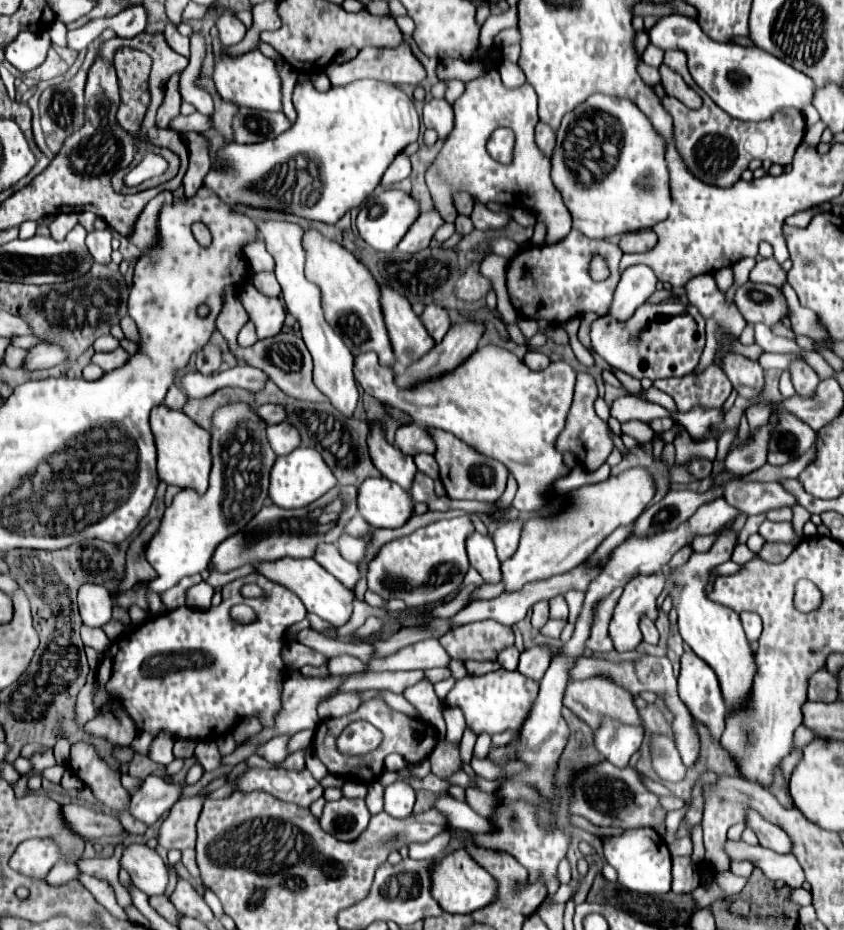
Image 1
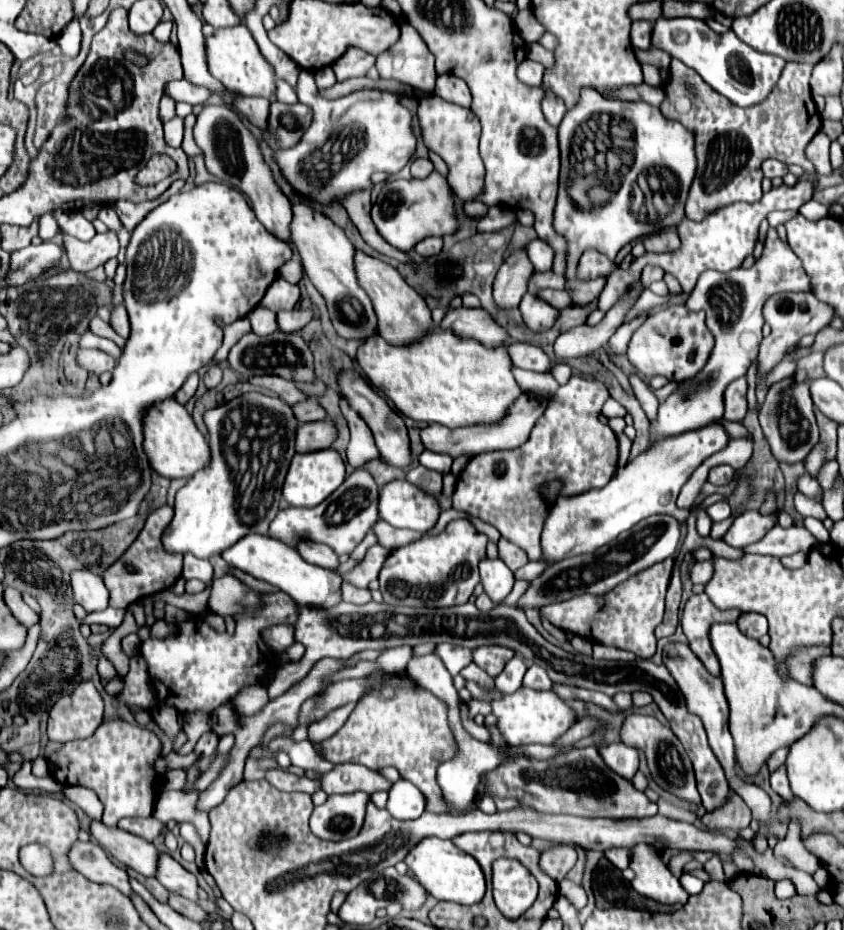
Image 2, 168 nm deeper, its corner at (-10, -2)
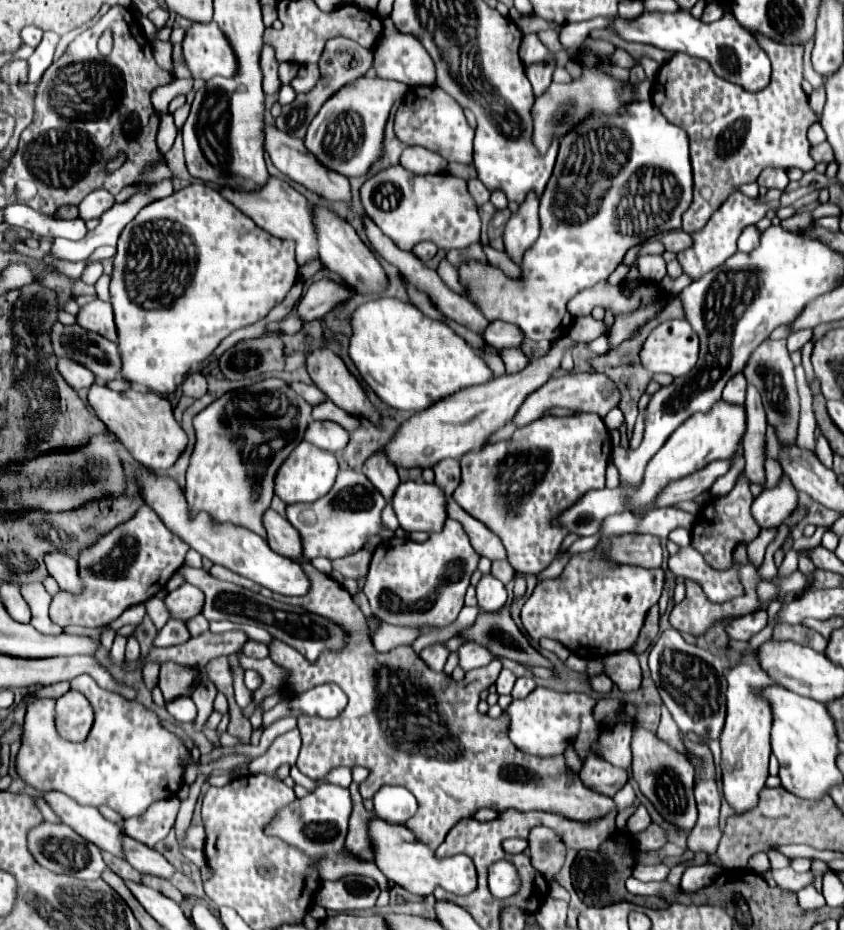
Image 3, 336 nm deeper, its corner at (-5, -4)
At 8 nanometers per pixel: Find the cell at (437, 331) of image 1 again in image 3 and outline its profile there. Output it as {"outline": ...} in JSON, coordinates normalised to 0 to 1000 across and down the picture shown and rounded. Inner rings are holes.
{"outline":[[[583,345],[576,356],[573,356],[573,367],[590,375],[602,375],[602,373],[618,373],[621,358],[614,349],[597,347],[597,345]]]}

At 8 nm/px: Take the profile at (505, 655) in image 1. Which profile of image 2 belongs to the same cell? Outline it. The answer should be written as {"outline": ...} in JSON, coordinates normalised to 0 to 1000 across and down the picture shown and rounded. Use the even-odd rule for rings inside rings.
{"outline":[[[608,706],[598,719],[586,728],[586,739],[596,745],[608,745],[610,741],[617,739],[617,732],[620,732],[620,726],[622,726],[624,717],[620,713],[617,706]]]}

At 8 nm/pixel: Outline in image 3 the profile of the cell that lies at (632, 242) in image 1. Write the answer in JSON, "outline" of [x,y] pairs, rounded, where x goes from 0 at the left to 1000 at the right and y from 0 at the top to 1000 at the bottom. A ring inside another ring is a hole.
{"outline":[[[794,248],[794,251],[784,253],[784,261],[789,263],[791,270],[806,272],[820,263],[820,253],[815,253],[810,248]]]}

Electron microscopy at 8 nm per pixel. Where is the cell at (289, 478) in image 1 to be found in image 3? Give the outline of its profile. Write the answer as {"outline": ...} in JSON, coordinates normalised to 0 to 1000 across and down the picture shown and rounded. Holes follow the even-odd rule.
{"outline":[[[358,474],[332,500],[332,504],[325,513],[325,530],[341,543],[344,541],[370,541],[374,537],[384,534],[393,526],[393,522],[398,517],[398,509],[400,509],[400,496],[393,487],[377,483],[377,481],[367,478],[365,474]]]}

